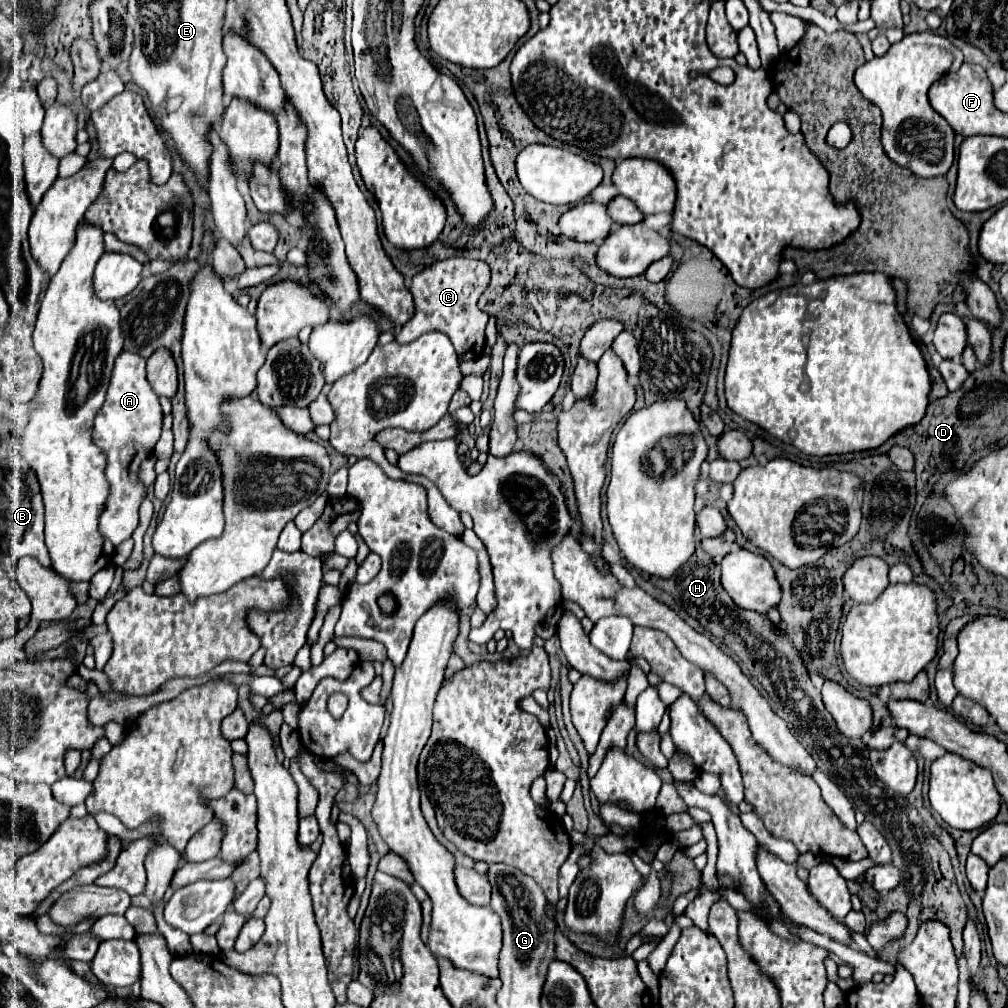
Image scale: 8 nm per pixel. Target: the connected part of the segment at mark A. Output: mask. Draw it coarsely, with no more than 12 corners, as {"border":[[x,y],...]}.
{"border":[[116,358],[94,442],[108,456],[100,532],[118,546],[138,526],[140,462],[162,408],[146,360]]}

